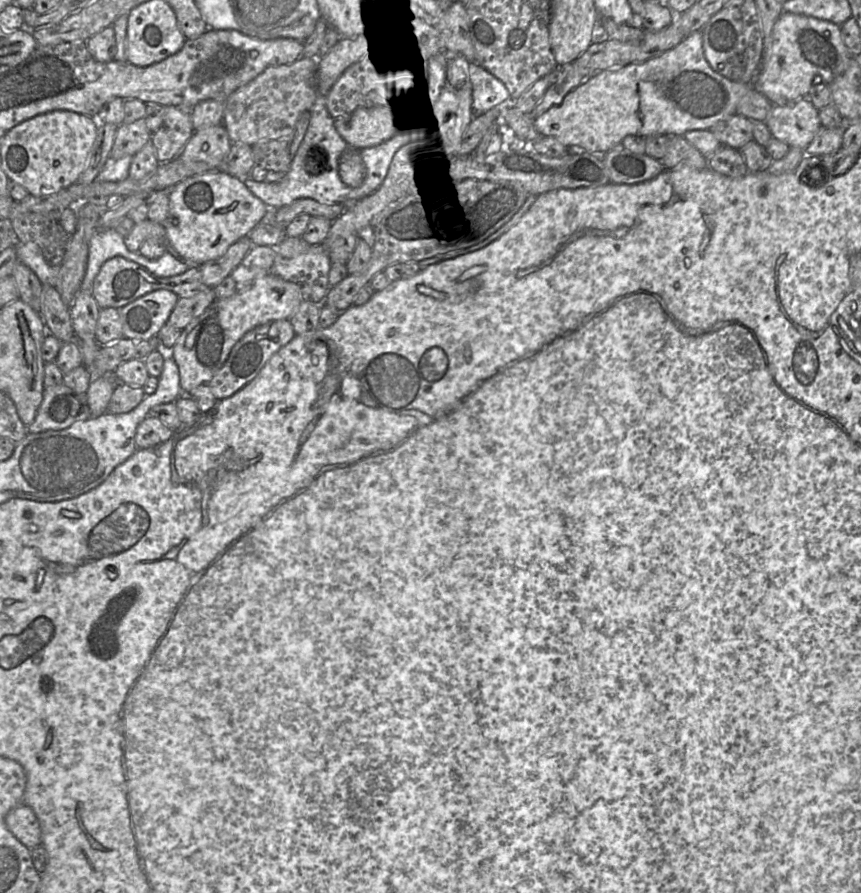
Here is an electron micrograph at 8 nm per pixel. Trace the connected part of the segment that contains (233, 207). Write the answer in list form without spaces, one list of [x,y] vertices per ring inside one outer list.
[[[215,170],[186,178],[169,190],[169,212],[162,225],[166,230],[171,247],[176,252],[184,258],[203,265],[220,258],[232,244],[248,236],[267,211],[268,206],[251,193],[244,181],[228,171]]]

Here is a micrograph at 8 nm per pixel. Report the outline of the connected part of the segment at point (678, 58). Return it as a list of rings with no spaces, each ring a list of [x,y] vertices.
[[[698,30],[660,56],[599,72],[570,91],[560,105],[536,117],[533,125],[540,136],[553,137],[569,150],[608,152],[621,145],[622,140],[629,135],[683,136],[691,130],[708,130],[718,121],[735,115],[739,100],[752,87],[753,82],[731,81],[711,69],[704,57],[702,32]]]

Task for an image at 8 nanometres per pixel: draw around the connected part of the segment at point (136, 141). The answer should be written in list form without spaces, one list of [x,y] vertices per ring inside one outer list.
[[[145,118],[130,124],[122,123],[118,127],[110,156],[114,159],[120,159],[128,155],[134,157],[151,141],[152,134]]]

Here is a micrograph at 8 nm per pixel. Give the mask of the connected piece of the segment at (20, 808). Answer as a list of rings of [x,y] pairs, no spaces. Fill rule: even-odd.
[[[20,804],[5,817],[8,830],[28,849],[41,845],[41,828],[33,810]]]

